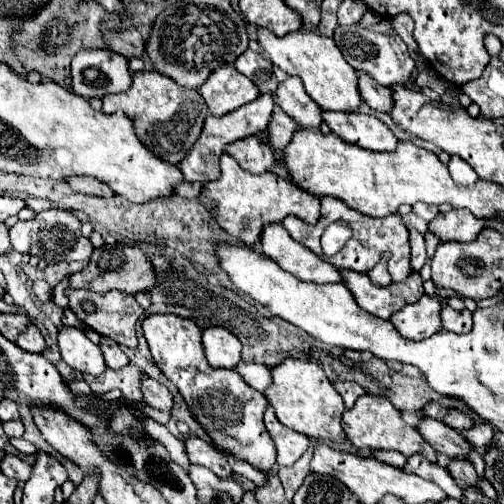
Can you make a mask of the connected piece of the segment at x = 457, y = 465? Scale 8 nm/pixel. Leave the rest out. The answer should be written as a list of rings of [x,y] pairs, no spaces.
[[[453,459],[447,469],[451,471],[451,475],[467,489],[475,489],[475,491],[481,491],[479,489],[479,475],[475,473],[475,467],[467,461],[467,459]]]

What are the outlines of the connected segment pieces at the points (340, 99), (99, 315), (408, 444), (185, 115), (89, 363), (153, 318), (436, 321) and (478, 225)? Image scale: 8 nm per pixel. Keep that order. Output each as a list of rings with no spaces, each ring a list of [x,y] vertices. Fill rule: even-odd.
[[[257,29],[257,43],[275,67],[285,71],[287,75],[297,75],[303,81],[305,91],[309,93],[311,99],[315,99],[315,103],[321,105],[321,109],[355,111],[357,105],[361,103],[355,69],[351,69],[349,63],[345,63],[333,39],[327,39],[317,31],[305,31],[305,29],[299,29],[283,37],[273,35],[269,29]]]
[[[75,289],[75,291],[71,291],[67,297],[69,297],[69,307],[71,307],[71,311],[73,311],[85,325],[89,325],[93,331],[97,331],[97,333],[103,335],[103,337],[115,339],[115,341],[117,341],[119,345],[123,345],[123,347],[131,347],[131,349],[137,347],[135,323],[137,323],[137,319],[143,315],[143,307],[135,301],[133,295],[123,293],[123,291],[95,293],[95,291],[85,291],[85,289]],[[85,299],[95,301],[95,307],[97,307],[97,309],[95,309],[93,315],[87,315],[87,313],[81,309],[81,301],[85,301]]]
[[[361,395],[355,405],[351,409],[347,409],[343,413],[343,431],[347,433],[349,441],[361,449],[361,447],[373,447],[373,449],[395,449],[395,451],[401,451],[403,455],[411,457],[415,453],[423,455],[425,459],[429,459],[431,463],[437,461],[437,455],[435,455],[435,449],[419,435],[419,431],[411,425],[407,425],[403,419],[401,419],[401,411],[393,407],[393,403],[381,395]]]
[[[139,71],[133,73],[133,85],[125,93],[103,97],[103,111],[115,113],[125,111],[133,123],[139,139],[153,149],[157,157],[169,163],[181,163],[193,143],[199,139],[205,117],[209,113],[207,103],[195,89],[179,87],[173,79],[159,75],[159,71]]]
[[[77,327],[59,329],[59,349],[63,361],[77,373],[101,375],[107,369],[101,349]]]
[[[149,315],[143,321],[143,333],[155,365],[179,389],[193,417],[211,437],[213,445],[219,451],[247,461],[259,471],[271,471],[277,451],[263,423],[263,413],[269,405],[265,395],[249,387],[235,369],[215,369],[207,363],[201,345],[203,331],[191,319],[179,315]]]
[[[423,295],[419,301],[405,305],[391,317],[397,331],[407,339],[427,339],[441,331],[441,301],[439,297]]]
[[[451,209],[439,213],[431,223],[429,229],[441,237],[441,241],[473,241],[485,227],[487,219],[471,215],[467,209]]]

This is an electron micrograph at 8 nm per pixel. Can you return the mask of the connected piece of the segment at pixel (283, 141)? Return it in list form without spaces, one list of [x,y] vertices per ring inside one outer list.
[[[275,105],[275,115],[267,127],[267,133],[271,135],[271,145],[275,149],[283,149],[291,141],[295,129],[297,129],[295,119],[289,117],[279,105]]]

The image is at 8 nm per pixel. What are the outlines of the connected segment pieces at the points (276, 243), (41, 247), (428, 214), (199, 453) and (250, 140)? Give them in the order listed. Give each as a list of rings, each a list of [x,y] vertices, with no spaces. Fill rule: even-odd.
[[[279,223],[267,225],[263,229],[261,247],[263,247],[263,253],[271,257],[281,269],[293,273],[301,281],[311,281],[311,283],[341,283],[343,281],[343,275],[335,265],[323,261],[311,249],[291,239],[287,229]]]
[[[41,211],[31,221],[17,221],[9,229],[11,247],[17,253],[35,255],[45,263],[57,263],[57,261],[73,261],[73,259],[87,259],[93,253],[93,247],[89,239],[81,235],[81,221],[69,213],[69,211]]]
[[[415,203],[413,205],[413,211],[419,215],[419,217],[423,217],[425,221],[431,221],[437,213],[439,213],[439,207],[437,205],[425,205],[425,203]]]
[[[187,437],[185,449],[187,449],[189,461],[193,465],[203,465],[203,467],[211,469],[217,477],[229,477],[233,473],[231,465],[227,463],[227,457],[223,453],[219,453],[211,443],[205,443],[199,437]]]
[[[245,137],[245,139],[239,139],[231,145],[227,145],[225,153],[233,155],[237,159],[237,163],[245,171],[251,171],[251,173],[263,173],[263,171],[271,169],[273,161],[275,161],[273,151],[265,143],[259,143],[257,137]]]

